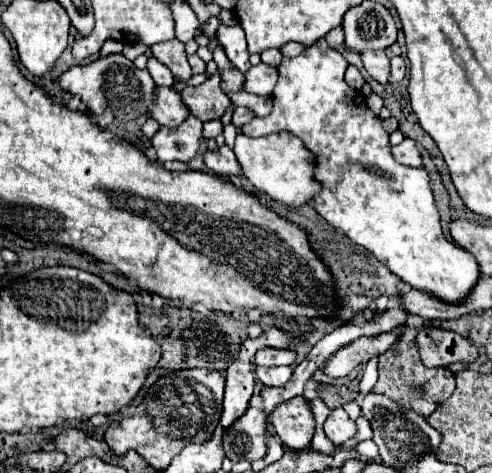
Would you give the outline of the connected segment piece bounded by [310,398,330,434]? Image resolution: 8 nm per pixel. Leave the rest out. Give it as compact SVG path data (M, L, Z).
M316 398L316 400L310 400L310 412L314 414L314 420L316 420L316 432L314 432L314 434L324 434L322 424L324 424L324 420L328 418L330 408L328 408L320 398Z

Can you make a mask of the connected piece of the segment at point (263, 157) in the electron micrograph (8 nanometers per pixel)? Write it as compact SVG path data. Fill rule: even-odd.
M276 132L262 138L250 138L246 134L236 136L234 152L238 164L242 166L242 176L260 192L268 194L272 200L282 202L290 208L300 208L310 202L312 196L320 190L318 182L314 182L314 158L306 152L304 142L290 132Z

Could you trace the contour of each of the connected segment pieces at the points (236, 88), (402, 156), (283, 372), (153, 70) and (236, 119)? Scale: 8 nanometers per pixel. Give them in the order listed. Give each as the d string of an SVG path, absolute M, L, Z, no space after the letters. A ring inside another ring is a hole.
M220 42L214 48L214 62L218 64L218 74L220 74L220 86L224 92L240 92L244 74L236 70L236 66L230 66L230 60L226 58Z
M408 138L404 142L400 142L398 146L394 146L392 154L394 154L396 162L400 162L402 166L412 166L412 168L422 166L422 158L420 158L420 152L418 152L418 146Z
M260 366L256 370L256 376L264 386L284 386L292 376L292 366L274 366L274 368Z
M156 58L147 60L146 68L158 86L172 86L172 84L174 84L174 76L172 76L172 72L170 72L162 62L158 62Z
M236 108L234 110L234 116L232 116L232 124L234 126L242 126L246 122L250 122L256 114L250 110L250 108Z

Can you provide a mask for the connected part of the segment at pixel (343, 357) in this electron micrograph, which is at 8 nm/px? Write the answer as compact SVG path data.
M396 328L388 334L380 334L380 336L364 336L358 338L356 342L340 348L338 352L334 352L324 364L322 364L322 372L330 378L342 378L348 376L356 366L366 364L372 356L380 356L382 352L386 352L396 338L400 338L402 328Z

